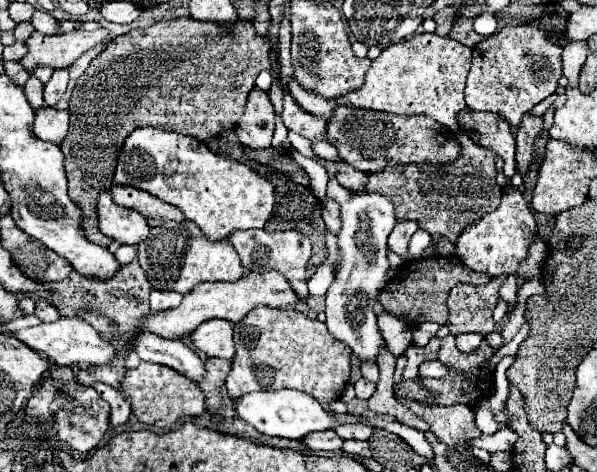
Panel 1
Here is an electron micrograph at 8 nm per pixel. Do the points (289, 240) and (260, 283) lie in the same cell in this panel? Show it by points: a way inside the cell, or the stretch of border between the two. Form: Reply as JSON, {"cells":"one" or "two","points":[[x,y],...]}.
{"cells":"two","points":[[248,273],[263,273],[269,270],[277,270],[277,272],[285,276],[293,290],[296,290],[301,301]]}

